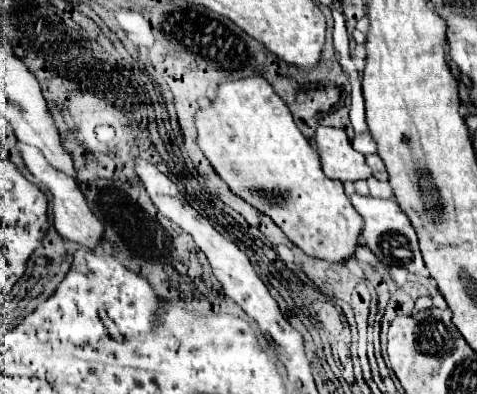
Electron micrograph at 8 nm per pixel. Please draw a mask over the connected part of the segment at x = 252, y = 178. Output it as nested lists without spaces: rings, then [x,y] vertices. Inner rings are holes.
[[[255,75],[237,81],[231,79],[221,81],[215,99],[207,107],[197,111],[195,127],[197,127],[197,145],[203,151],[203,155],[209,159],[217,175],[229,185],[229,189],[237,197],[241,197],[261,213],[269,215],[289,237],[289,241],[293,241],[299,249],[303,249],[311,257],[319,257],[335,263],[341,263],[355,253],[355,247],[359,245],[357,237],[363,227],[363,221],[359,219],[357,211],[351,207],[349,197],[343,191],[343,183],[323,175],[317,151],[303,137],[287,105],[273,91],[267,79]]]

